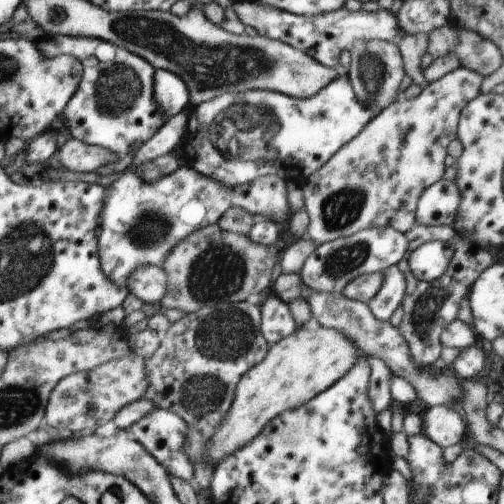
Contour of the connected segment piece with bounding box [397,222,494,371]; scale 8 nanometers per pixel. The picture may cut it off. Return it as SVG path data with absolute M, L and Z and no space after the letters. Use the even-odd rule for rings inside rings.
M416 222L414 227L405 233L405 238L408 242L407 254L397 265L407 283L406 294L400 304L404 308L404 317L398 329L406 339L414 364L422 370L433 371L440 368L442 332L457 319L459 302L466 298L466 291L470 290L471 285L494 264L493 257L480 245L464 239L449 225L430 227ZM431 241L451 245L453 256L442 277L431 282L421 281L414 277L413 271L409 268L409 257L416 248Z

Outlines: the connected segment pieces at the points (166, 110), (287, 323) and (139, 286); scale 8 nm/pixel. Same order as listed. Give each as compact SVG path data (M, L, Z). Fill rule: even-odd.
M156 69L154 101L161 107L165 119L182 113L190 104L188 86L172 72Z
M270 291L270 296L260 306L260 310L260 332L270 346L292 334L297 327L288 304L273 291Z
M147 265L137 269L129 279L127 288L130 294L136 295L144 303L160 306L169 284L167 275L162 267Z

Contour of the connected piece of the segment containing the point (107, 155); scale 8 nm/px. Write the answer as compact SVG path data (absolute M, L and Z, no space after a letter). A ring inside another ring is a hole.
M71 139L60 148L53 164L74 172L94 173L96 169L118 157L100 146Z

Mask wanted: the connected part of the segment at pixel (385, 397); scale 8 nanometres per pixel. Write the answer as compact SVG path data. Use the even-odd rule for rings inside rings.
M366 356L366 360L370 362L370 380L368 385L368 398L374 406L374 412L378 414L382 410L390 408L393 396L390 392L390 378L392 372L384 360L374 358L374 356Z

